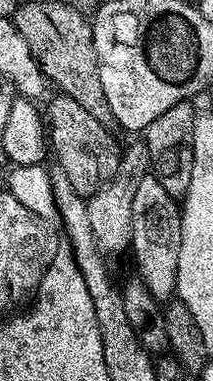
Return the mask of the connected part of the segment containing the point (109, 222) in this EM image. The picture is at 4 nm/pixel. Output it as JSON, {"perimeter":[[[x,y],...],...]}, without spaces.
{"perimeter":[[[136,139],[133,145],[124,145],[116,172],[87,198],[90,215],[90,231],[94,233],[96,248],[105,255],[127,254],[132,247],[132,216],[134,215],[134,190],[143,177],[149,176],[148,149],[143,140]]]}

